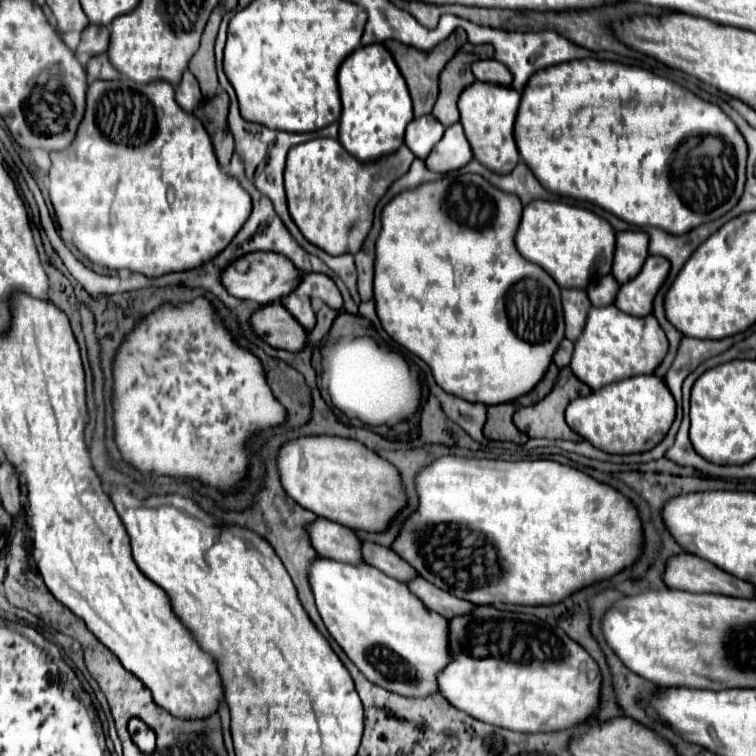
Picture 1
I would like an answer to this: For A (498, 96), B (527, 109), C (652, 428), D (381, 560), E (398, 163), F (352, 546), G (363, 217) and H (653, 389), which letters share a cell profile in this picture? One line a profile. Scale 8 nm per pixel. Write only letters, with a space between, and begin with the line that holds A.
A
B
C H
D
E G
F

